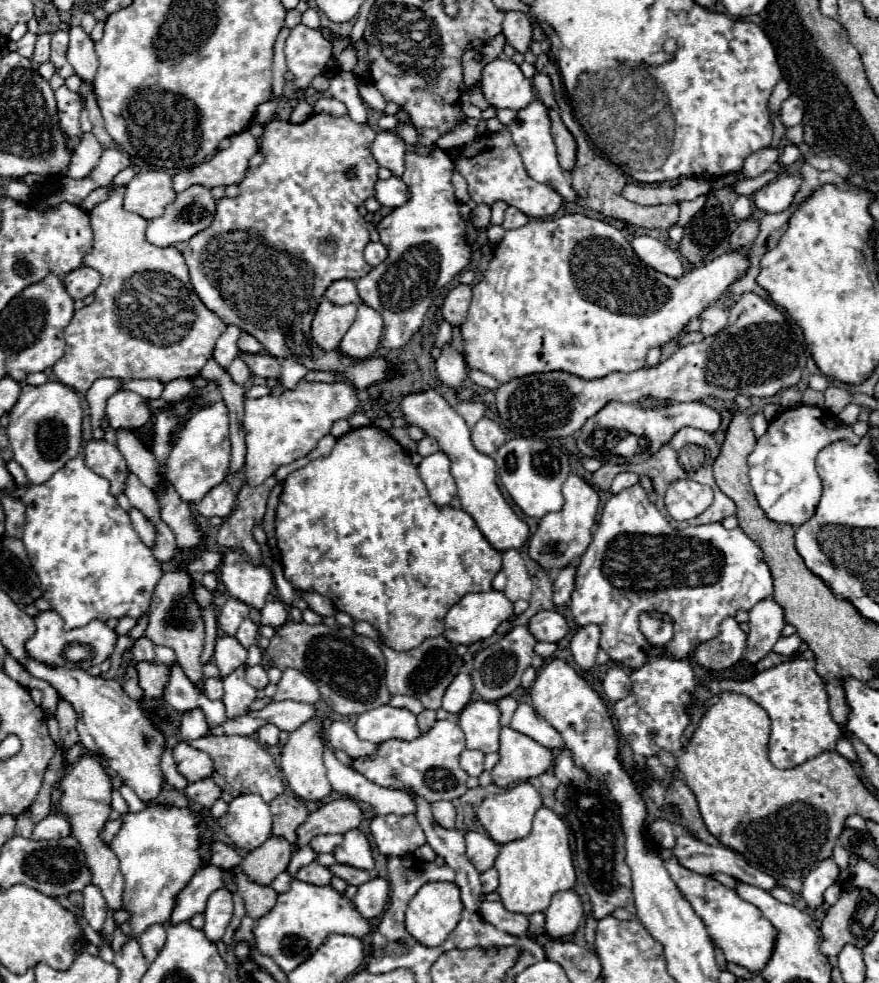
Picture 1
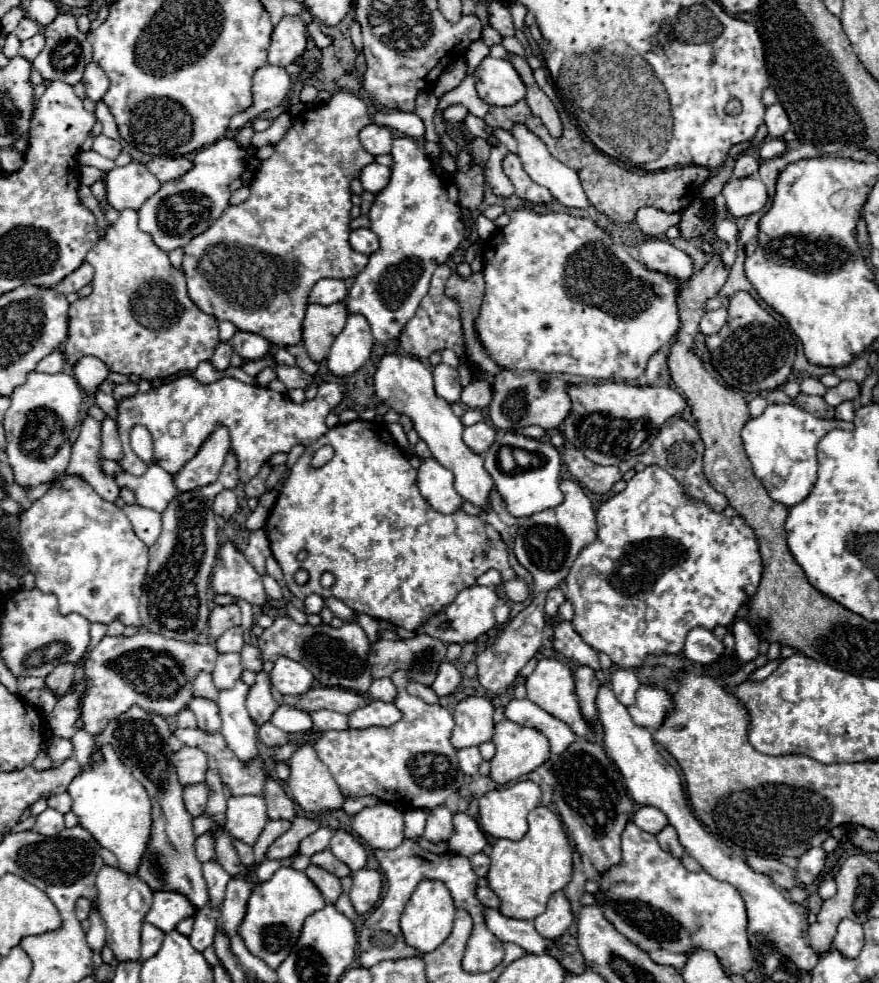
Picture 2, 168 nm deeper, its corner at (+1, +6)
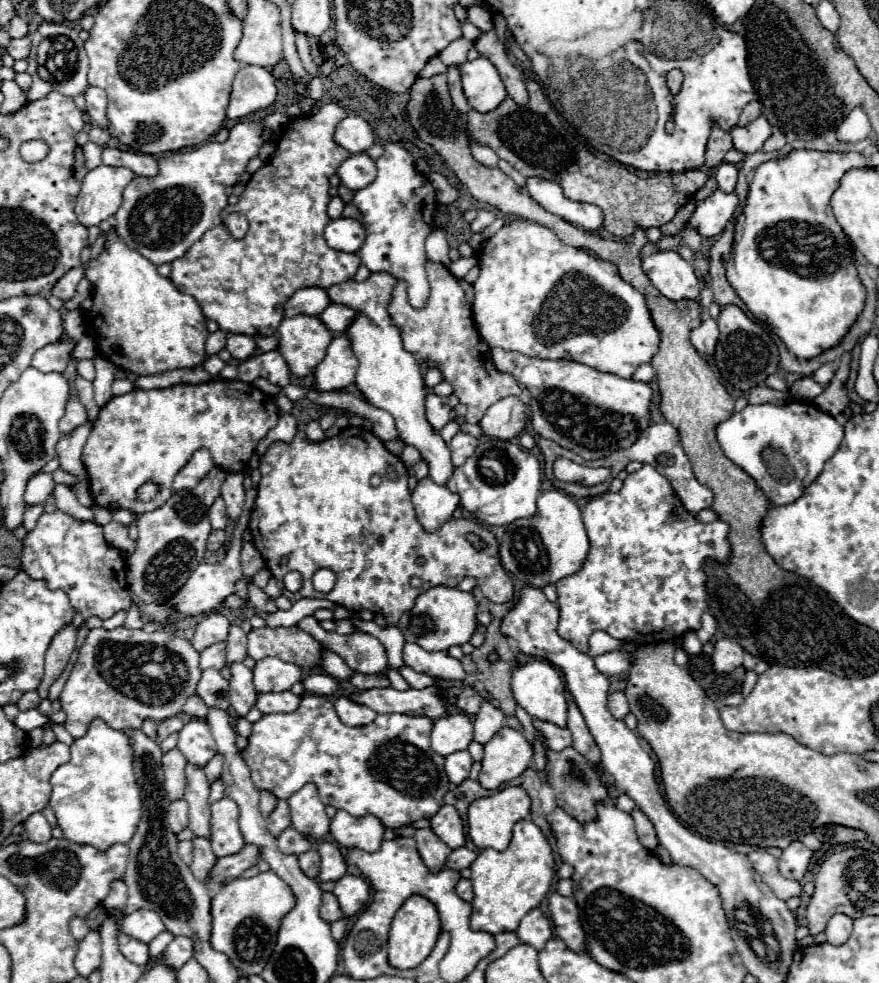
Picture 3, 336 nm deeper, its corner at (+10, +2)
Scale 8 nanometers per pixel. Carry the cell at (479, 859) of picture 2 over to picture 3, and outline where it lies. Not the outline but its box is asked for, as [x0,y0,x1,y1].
[446,847,476,871]

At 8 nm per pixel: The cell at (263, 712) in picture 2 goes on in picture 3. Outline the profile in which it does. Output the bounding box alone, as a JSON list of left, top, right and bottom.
[228,663,258,717]

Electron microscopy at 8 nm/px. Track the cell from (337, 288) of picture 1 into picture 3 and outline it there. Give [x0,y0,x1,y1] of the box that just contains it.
[284,287,330,317]

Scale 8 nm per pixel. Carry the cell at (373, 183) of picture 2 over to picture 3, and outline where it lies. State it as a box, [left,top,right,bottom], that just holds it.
[336,153,376,191]

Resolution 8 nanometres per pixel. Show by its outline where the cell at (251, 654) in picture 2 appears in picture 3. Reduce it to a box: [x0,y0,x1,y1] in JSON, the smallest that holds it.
[226,625,246,661]

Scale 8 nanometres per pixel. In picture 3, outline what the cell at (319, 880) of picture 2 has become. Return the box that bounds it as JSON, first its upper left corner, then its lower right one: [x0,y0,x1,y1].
[320,893,342,923]

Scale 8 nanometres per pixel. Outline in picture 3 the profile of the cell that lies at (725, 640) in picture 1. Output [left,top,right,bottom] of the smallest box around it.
[684,633,702,655]

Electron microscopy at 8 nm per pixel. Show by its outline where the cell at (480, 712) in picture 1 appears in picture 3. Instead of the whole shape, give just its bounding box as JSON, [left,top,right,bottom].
[430,711,474,757]

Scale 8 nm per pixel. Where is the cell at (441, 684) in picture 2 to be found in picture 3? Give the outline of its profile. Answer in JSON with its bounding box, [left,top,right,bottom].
[352,619,404,669]

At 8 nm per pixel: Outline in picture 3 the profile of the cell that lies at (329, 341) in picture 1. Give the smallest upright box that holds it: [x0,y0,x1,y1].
[278,315,332,377]

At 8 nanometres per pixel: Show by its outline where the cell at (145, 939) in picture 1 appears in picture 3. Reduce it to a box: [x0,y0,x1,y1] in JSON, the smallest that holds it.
[118,933,150,965]

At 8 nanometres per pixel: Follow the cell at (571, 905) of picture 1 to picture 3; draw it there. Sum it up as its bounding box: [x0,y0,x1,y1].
[518,909,552,951]

